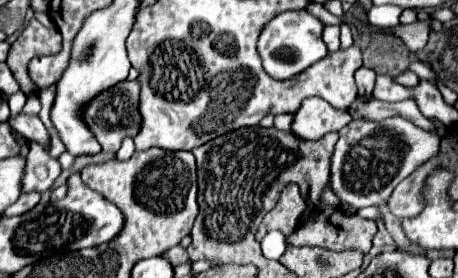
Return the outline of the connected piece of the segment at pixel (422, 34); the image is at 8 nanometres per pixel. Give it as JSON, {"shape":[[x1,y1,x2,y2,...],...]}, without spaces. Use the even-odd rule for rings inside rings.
{"shape":[[428,17,426,21,416,21,410,25,396,25,396,27,388,27,388,29,380,29,382,33,392,33,396,37,400,37,410,51,420,51,424,49,426,41,428,41,428,33,430,33,430,25,432,25,432,17]]}

